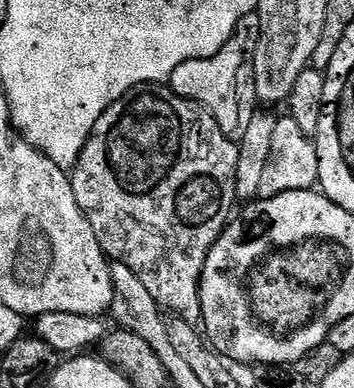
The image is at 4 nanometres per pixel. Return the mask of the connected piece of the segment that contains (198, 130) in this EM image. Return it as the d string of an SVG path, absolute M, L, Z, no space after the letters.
M141 88L136 92L125 94L119 101L112 102L105 109L103 116L99 116L99 120L93 126L93 131L91 131L89 138L85 141L81 155L78 156L76 162L71 167L71 181L75 200L87 220L87 224L91 224L91 228L101 245L104 257L106 259L109 257L109 260L113 262L121 262L129 268L139 278L143 288L147 288L147 292L156 300L162 311L177 312L180 311L177 309L184 304L185 297L189 294L189 289L192 286L194 289L198 285L199 267L202 265L203 256L209 252L211 235L218 228L224 227L227 221L226 215L223 216L221 213L225 210L225 201L231 198L231 191L234 189L238 147L221 133L221 130L212 118L202 113L197 103L187 102L184 98L170 96L168 93L165 93L166 95L152 94L149 90L152 89Z

